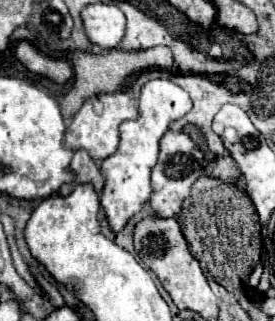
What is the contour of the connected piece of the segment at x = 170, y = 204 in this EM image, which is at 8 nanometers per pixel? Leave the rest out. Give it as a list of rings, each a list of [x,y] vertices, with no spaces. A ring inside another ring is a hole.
[[[167,131],[161,137],[161,145],[159,145],[159,161],[153,167],[151,173],[151,207],[155,211],[157,217],[175,217],[181,211],[181,203],[183,199],[189,195],[191,185],[203,175],[203,153],[199,151],[199,147],[193,143],[193,139],[185,133],[175,133],[175,131]]]

